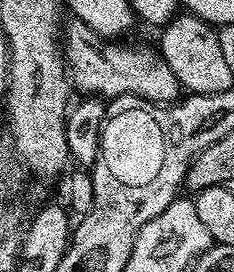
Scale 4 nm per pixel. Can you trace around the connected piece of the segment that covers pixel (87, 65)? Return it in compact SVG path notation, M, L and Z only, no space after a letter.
M72 20L69 23L62 34L62 53L70 71L70 81L77 91L84 90L80 92L104 100L123 94L136 94L139 98L165 104L171 104L181 97L180 81L155 49L123 46L123 41L102 38L82 22Z

